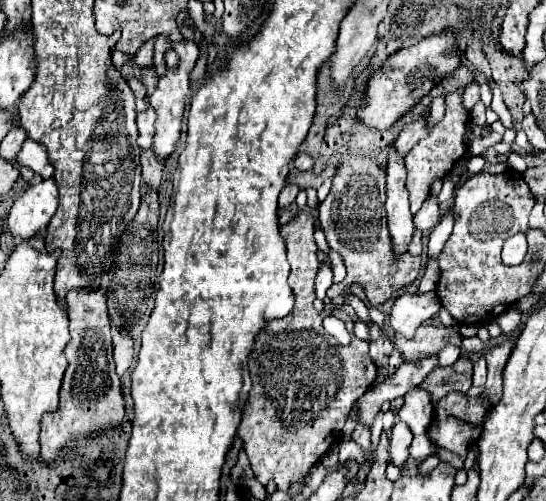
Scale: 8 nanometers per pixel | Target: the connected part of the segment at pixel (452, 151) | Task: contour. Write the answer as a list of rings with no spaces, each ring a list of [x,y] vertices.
[[[452,92],[446,96],[446,114],[444,118],[432,128],[432,132],[428,134],[428,138],[420,140],[406,156],[406,168],[408,168],[408,180],[406,180],[406,188],[410,192],[410,208],[412,214],[416,214],[422,206],[422,202],[428,198],[430,194],[430,184],[438,178],[444,178],[454,164],[468,152],[464,134],[468,128],[470,116],[462,104],[462,96],[458,92]]]

